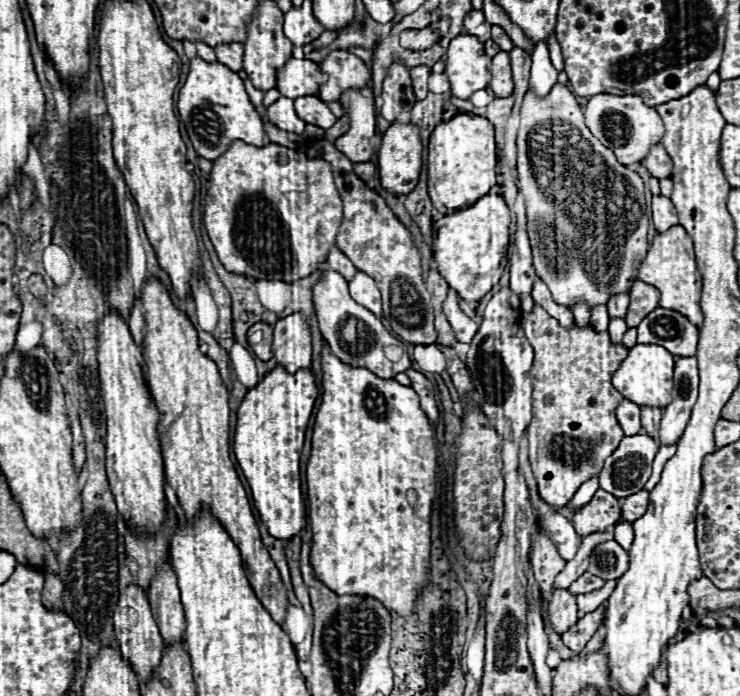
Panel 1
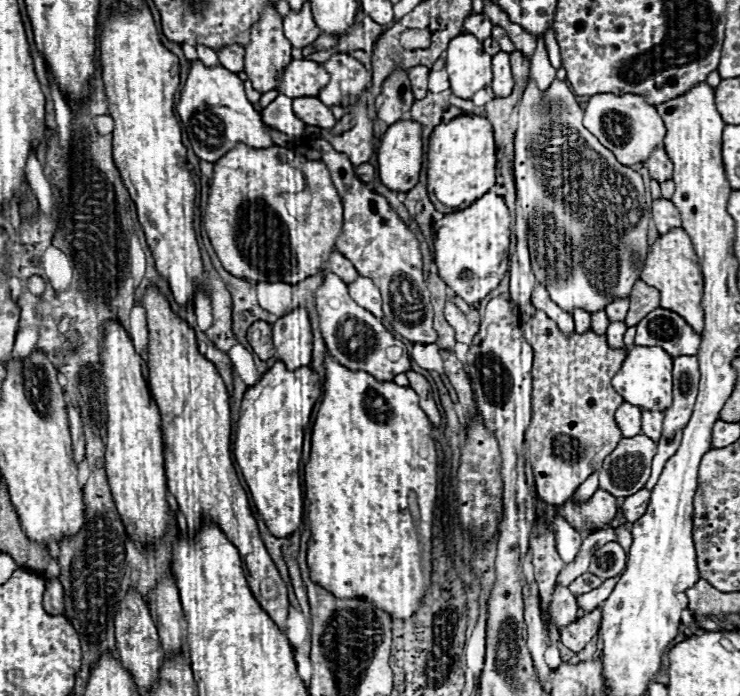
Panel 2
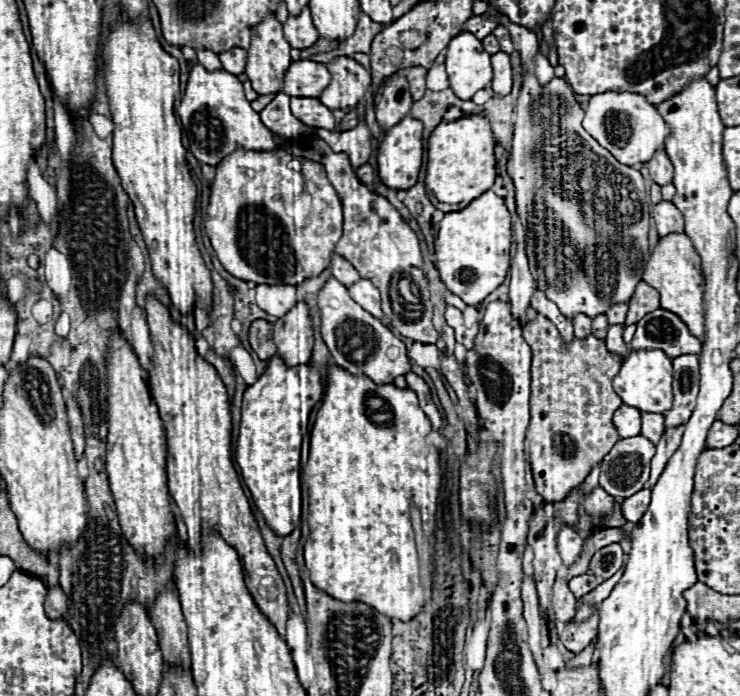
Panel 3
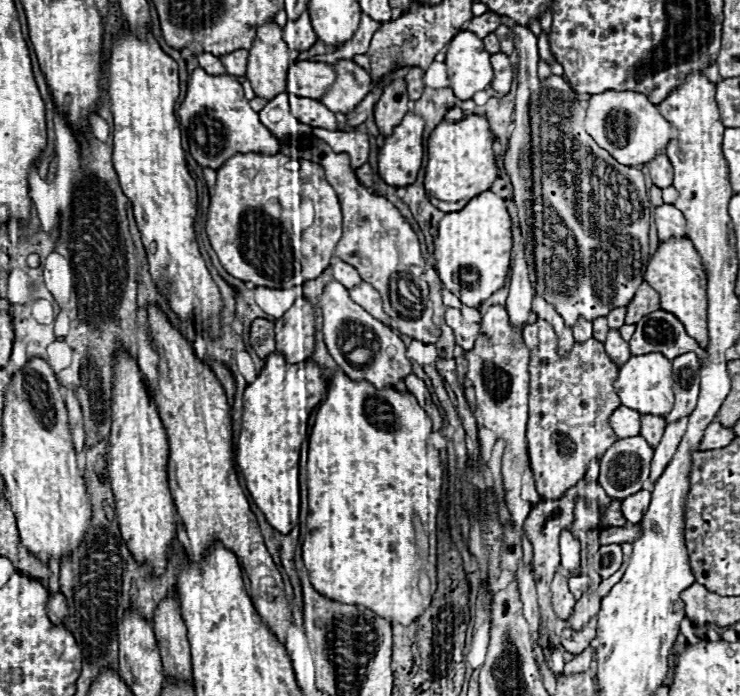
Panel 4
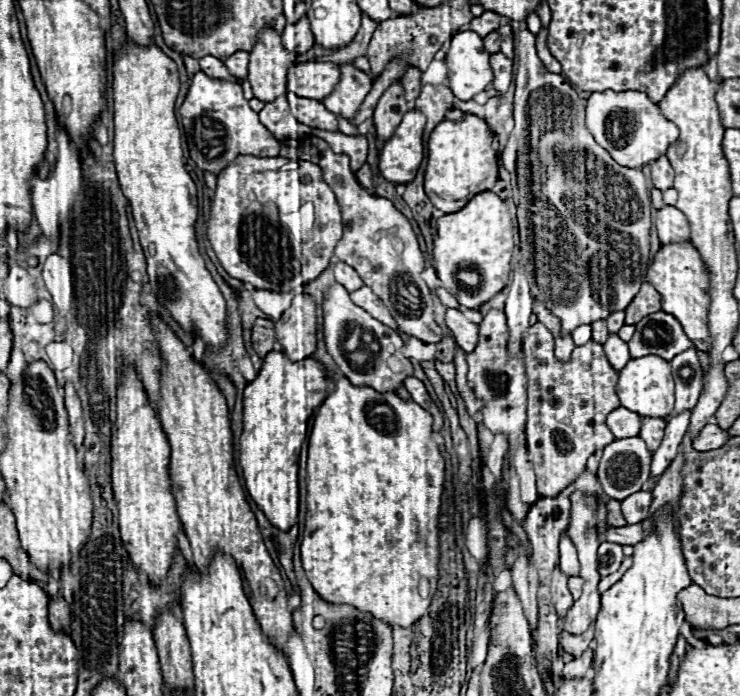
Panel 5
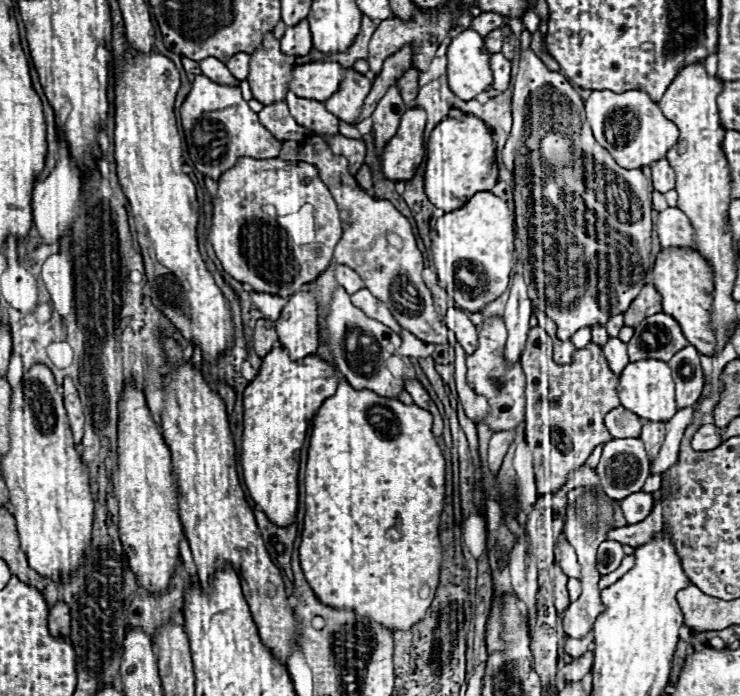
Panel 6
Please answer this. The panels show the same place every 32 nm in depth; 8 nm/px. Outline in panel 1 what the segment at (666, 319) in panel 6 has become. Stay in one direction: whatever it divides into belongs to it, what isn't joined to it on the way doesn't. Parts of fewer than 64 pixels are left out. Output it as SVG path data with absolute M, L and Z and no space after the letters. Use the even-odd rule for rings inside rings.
M656 308L638 324L638 344L662 344L674 356L694 356L698 330L678 312Z

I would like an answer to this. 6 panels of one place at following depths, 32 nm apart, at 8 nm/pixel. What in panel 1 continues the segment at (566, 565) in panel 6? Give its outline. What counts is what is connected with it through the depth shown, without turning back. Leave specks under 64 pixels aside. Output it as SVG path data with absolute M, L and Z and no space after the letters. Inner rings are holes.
M528 472L526 476L526 484L530 488L530 496L536 508L536 514L540 518L540 526L548 532L548 536L552 538L552 542L556 544L560 556L568 562L574 558L574 554L578 552L578 546L582 542L582 536L576 534L576 530L572 528L572 524L554 508L550 508L540 496L538 496L538 488L536 488L536 480L534 476Z

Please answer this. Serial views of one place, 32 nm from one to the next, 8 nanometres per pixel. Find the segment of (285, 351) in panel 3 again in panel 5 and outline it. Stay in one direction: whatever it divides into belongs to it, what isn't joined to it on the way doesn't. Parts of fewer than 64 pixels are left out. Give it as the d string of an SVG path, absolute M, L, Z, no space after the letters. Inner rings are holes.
M296 294L292 298L290 308L286 308L280 320L276 322L276 338L278 338L278 348L286 352L292 362L304 360L316 352L316 304L312 296Z

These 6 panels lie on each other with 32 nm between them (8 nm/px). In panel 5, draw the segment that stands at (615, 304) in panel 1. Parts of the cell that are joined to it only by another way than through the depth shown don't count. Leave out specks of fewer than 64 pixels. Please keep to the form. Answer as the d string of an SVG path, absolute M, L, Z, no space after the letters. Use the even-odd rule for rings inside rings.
M620 310L620 312L610 314L608 320L606 320L606 326L608 326L608 332L610 334L618 334L618 330L624 326L624 312Z

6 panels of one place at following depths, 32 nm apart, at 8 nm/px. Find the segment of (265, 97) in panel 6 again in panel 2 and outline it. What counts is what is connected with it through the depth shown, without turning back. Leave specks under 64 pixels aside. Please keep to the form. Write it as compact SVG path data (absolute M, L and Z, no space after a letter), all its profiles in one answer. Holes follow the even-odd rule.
M268 6L262 14L262 18L252 24L252 30L250 30L250 44L246 46L246 64L244 64L244 72L248 74L248 80L252 82L254 90L266 94L270 90L278 90L280 86L280 80L276 80L284 68L290 64L292 56L290 56L290 42L284 38L282 34L282 20L278 16L278 12Z

